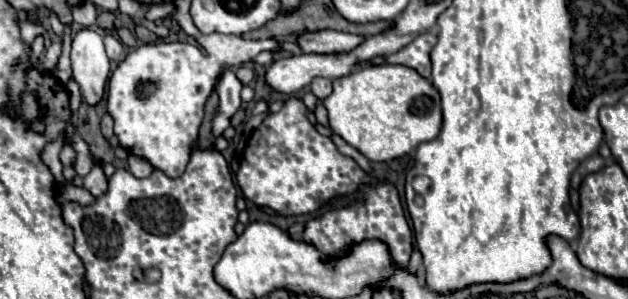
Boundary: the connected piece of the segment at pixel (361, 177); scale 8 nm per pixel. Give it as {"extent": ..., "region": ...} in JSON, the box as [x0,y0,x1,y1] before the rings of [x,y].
{"extent":[236,98,368,216],"region":[[[298,98],[286,100],[284,108],[276,114],[270,114],[262,120],[262,124],[252,132],[244,156],[240,160],[240,168],[236,172],[236,182],[242,188],[245,199],[252,200],[258,208],[272,208],[280,216],[298,216],[298,214],[310,214],[316,212],[324,202],[338,194],[352,194],[358,190],[362,182],[368,182],[368,174],[348,156],[340,154],[336,144],[322,136],[312,122],[308,120],[304,112],[304,104]]]}

